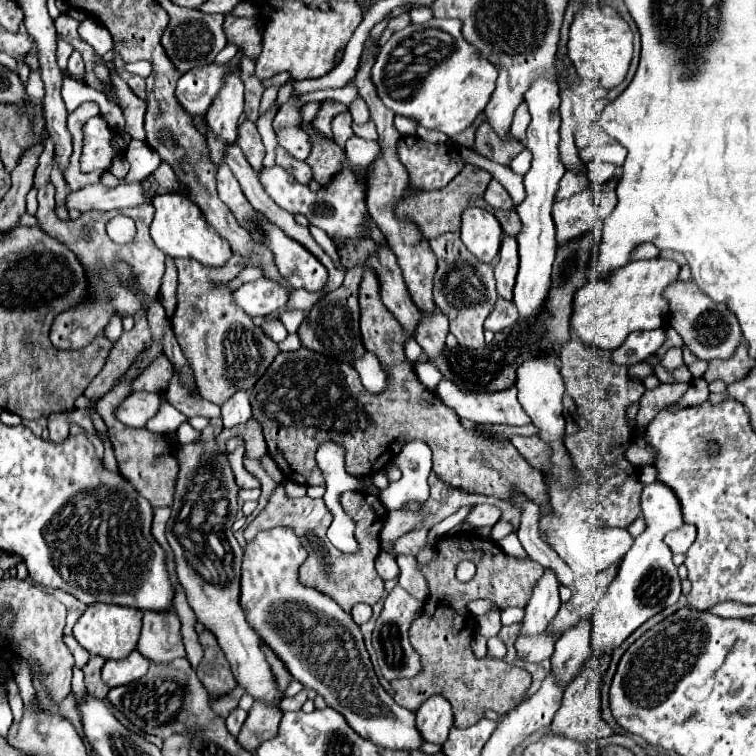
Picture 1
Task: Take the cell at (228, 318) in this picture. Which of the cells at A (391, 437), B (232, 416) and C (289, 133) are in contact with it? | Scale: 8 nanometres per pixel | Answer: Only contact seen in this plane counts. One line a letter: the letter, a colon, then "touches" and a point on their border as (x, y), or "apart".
A: touches (264, 372)
B: touches (233, 394)
C: apart

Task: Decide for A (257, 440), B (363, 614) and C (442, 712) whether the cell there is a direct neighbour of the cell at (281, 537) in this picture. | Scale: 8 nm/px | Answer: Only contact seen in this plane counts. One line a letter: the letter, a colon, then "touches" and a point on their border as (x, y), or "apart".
A: apart
B: touches (353, 620)
C: touches (417, 728)

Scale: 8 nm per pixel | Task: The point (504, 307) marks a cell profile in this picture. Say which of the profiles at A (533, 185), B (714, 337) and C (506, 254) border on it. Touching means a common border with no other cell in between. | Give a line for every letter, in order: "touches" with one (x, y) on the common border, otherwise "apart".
A: touches (516, 308)
B: apart
C: touches (504, 297)

